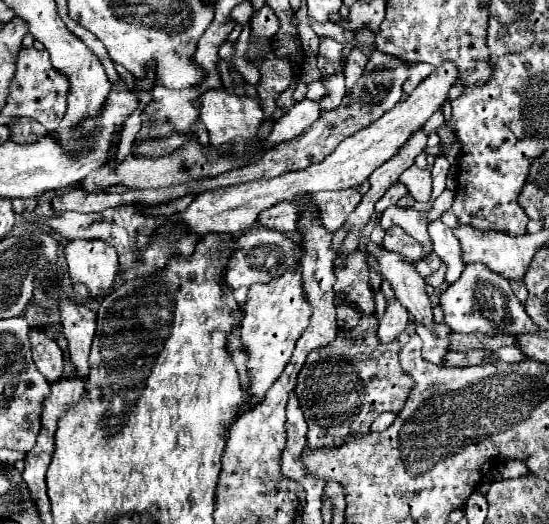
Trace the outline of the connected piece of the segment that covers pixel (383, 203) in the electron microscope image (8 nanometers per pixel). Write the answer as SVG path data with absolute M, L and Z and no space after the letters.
M396 183L391 186L385 196L375 204L375 212L381 214L389 206L396 204L400 198L402 198L408 192L404 184Z

